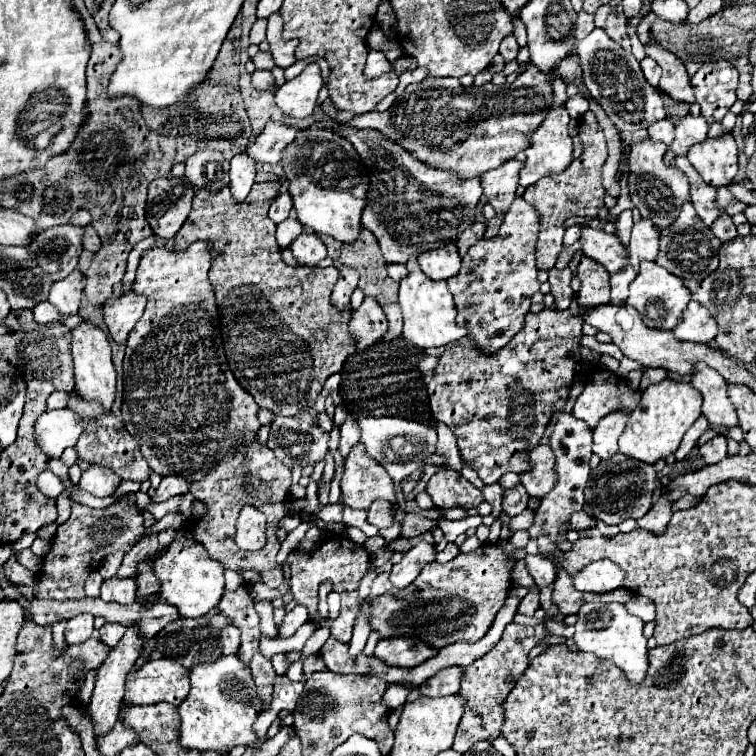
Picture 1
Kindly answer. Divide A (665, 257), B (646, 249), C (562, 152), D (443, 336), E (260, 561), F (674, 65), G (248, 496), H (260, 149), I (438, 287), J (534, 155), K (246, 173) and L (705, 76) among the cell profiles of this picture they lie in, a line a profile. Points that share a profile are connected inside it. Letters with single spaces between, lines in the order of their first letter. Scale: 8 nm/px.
A
B
C J
D I
E G
F
H
K
L

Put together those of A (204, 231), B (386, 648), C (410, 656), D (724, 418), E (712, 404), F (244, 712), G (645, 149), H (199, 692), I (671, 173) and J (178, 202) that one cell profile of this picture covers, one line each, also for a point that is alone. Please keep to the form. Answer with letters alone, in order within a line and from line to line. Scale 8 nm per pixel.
A
B C
D E
F H
G I
J

